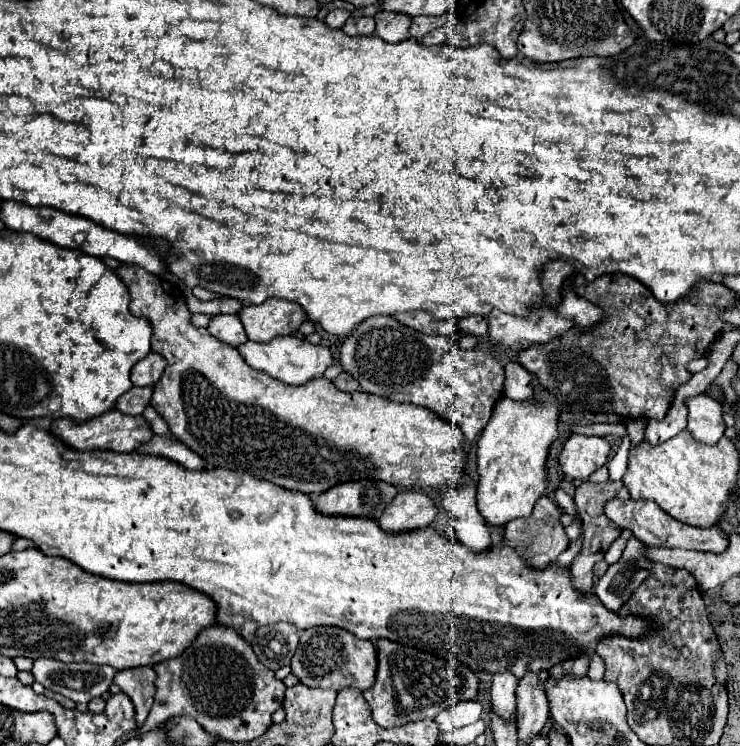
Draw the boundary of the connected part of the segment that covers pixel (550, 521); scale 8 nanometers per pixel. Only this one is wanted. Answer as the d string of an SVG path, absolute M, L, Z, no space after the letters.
M543 496L535 502L533 514L529 518L519 518L505 526L503 542L511 544L511 548L519 548L519 552L523 552L523 560L527 560L527 564L531 564L531 568L543 568L543 564L553 564L555 558L569 544L565 530L559 522L559 514L561 514L559 508L547 496Z

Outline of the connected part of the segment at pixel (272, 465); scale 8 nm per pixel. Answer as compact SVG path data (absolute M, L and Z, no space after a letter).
M123 264L117 268L119 278L125 282L125 286L129 288L131 294L131 304L129 310L133 316L137 318L147 318L153 326L153 340L151 340L151 352L155 354L163 354L163 358L167 360L165 372L161 376L161 380L155 384L153 388L153 396L151 396L151 406L165 418L165 422L169 424L171 434L181 440L187 448L191 448L193 452L197 452L211 468L227 468L233 472L247 472L255 478L265 478L273 484L279 484L281 488L287 490L297 490L303 494L321 494L329 488L333 488L339 482L351 482L351 480L383 480L383 482L391 482L395 486L417 486L417 488L427 488L427 486L441 486L441 484L453 484L457 480L461 480L461 476L465 474L465 464L467 460L463 458L463 450L461 450L461 442L463 442L463 434L449 422L441 420L441 416L433 414L427 408L421 406L413 406L413 404L397 404L393 400L387 398L379 398L375 394L365 394L365 392L353 392L353 394L345 394L339 392L333 382L329 382L325 376L319 376L319 380L311 380L311 384L301 384L301 386L287 386L263 372L257 372L253 368L247 366L247 362L243 360L243 356L239 354L237 348L231 348L229 344L223 344L221 340L215 340L207 328L195 328L191 326L191 314L185 302L185 296L181 292L179 286L167 282L165 278L157 278L155 274L143 270L143 268L135 268L131 264Z

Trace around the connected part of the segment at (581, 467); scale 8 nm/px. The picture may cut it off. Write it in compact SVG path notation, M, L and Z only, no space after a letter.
M571 434L559 454L559 466L571 480L587 480L609 458L609 442L597 436Z

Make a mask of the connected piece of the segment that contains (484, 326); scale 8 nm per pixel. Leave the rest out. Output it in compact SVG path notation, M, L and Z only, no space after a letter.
M467 316L467 318L459 319L459 331L463 334L471 334L471 336L483 336L488 331L487 316Z

